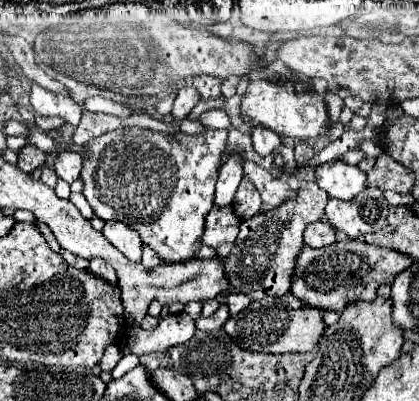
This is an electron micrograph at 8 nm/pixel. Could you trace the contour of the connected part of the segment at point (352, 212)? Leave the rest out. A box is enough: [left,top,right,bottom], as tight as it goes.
[326,189,390,239]

